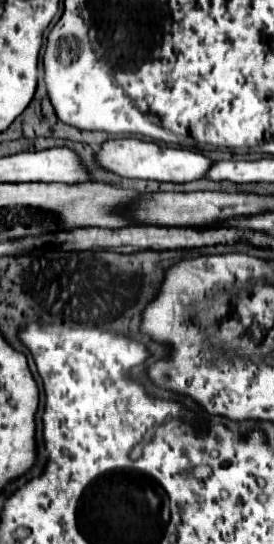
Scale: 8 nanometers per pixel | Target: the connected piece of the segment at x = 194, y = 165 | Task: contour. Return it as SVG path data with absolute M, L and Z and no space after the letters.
M111 139L103 143L101 151L97 153L101 167L131 179L153 179L153 181L173 181L173 183L189 183L207 177L207 169L215 163L213 159L205 157L203 153L179 147L161 147L151 141L141 139Z

